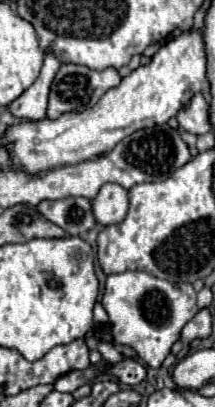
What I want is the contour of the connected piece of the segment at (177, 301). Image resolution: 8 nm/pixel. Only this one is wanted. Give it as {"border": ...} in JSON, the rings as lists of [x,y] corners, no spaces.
{"border":[[[124,271],[118,275],[108,275],[102,305],[110,317],[112,341],[116,345],[132,347],[146,365],[158,369],[158,367],[162,367],[162,361],[170,353],[170,347],[178,341],[182,327],[196,315],[196,291],[192,289],[190,283],[174,285],[166,279],[158,279],[158,277],[144,273],[144,271]]]}

